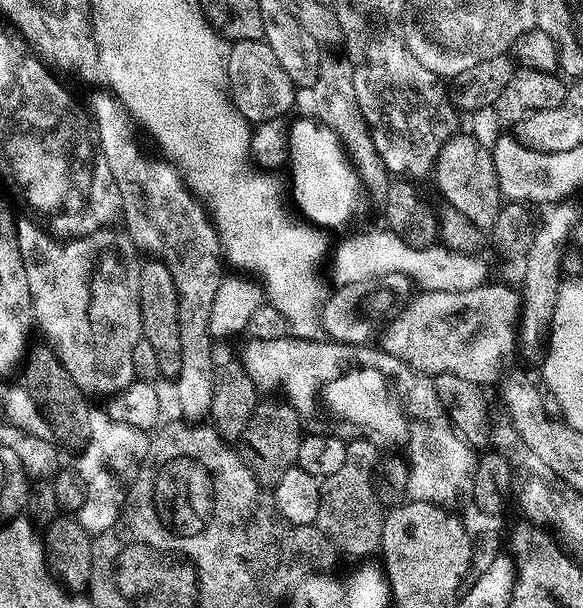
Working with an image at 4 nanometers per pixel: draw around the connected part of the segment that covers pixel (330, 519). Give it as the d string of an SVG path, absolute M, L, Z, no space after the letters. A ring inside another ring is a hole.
M350 439L345 444L347 458L337 472L321 480L319 513L316 528L326 540L329 539L341 551L349 555L373 557L381 551L383 533L383 508L373 488L373 474L377 468L379 449L366 439Z

